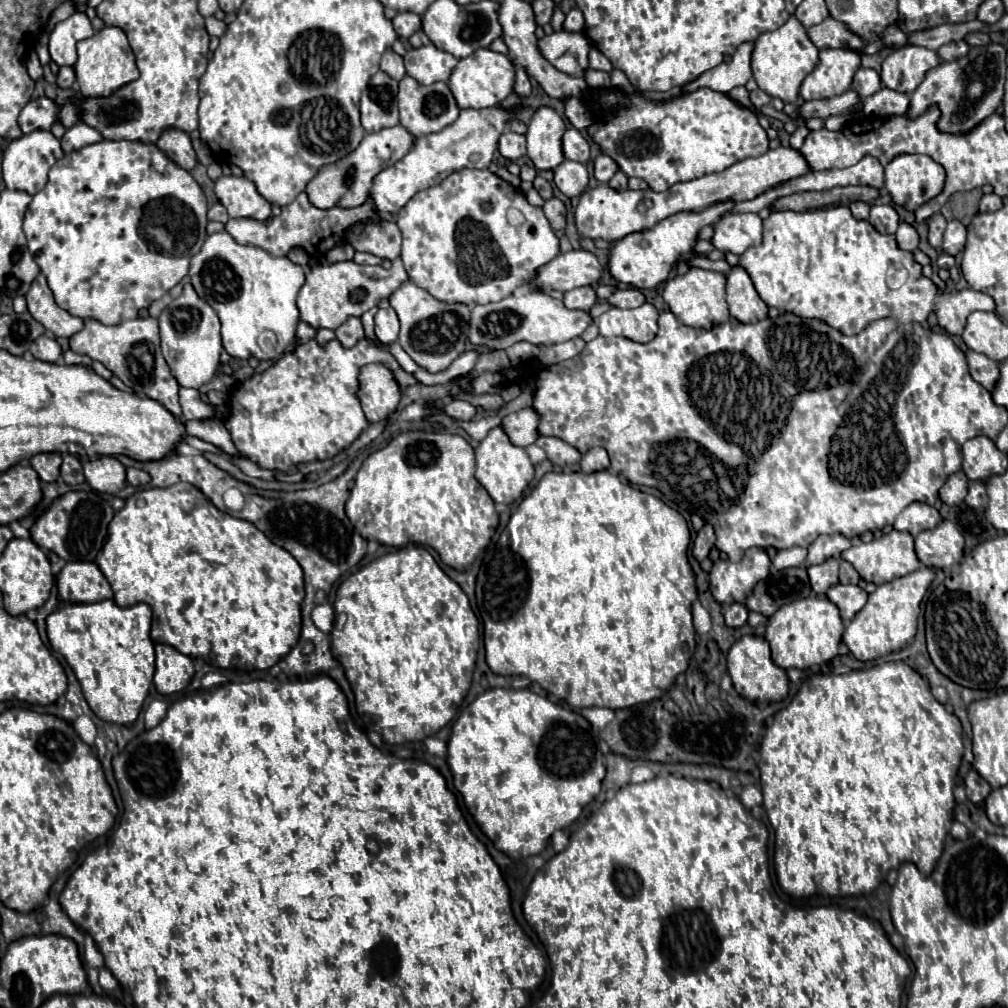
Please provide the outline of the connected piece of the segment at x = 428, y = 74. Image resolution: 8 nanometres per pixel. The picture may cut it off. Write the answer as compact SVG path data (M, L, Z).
M434 45L412 49L404 55L406 73L414 77L420 85L432 85L436 81L448 81L452 75L452 69L456 67L458 59L454 55L448 55L446 51L440 51Z

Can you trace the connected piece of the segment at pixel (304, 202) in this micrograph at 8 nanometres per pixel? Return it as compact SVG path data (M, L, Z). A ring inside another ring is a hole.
M300 193L290 205L282 207L282 213L278 217L272 217L268 221L256 221L256 219L230 219L224 229L240 243L240 245L256 245L266 249L272 255L286 255L292 247L304 247L308 255L312 255L312 249L326 253L332 247L340 245L340 241L344 239L344 229L352 223L358 221L376 221L376 213L374 213L374 203L368 199L362 207L356 209L316 209L310 201L306 193Z

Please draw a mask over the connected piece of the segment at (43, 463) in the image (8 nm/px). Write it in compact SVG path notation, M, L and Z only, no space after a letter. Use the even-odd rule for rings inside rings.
M38 453L30 459L30 465L34 467L34 471L46 483L52 483L60 477L60 463L62 463L62 457L58 453Z

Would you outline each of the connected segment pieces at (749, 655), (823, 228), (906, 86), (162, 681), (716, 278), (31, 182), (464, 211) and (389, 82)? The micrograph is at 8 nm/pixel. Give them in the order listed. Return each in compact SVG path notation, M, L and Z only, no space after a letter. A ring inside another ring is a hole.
M746 635L738 639L728 651L728 673L732 677L734 689L750 701L782 701L788 695L786 671L770 659L770 645L764 637Z
M844 205L824 207L814 211L778 211L770 213L764 221L764 239L740 255L738 267L744 267L756 285L758 295L770 307L790 311L798 317L822 319L830 327L844 335L860 333L868 323L884 317L896 317L902 323L924 323L932 311L938 315L938 325L950 335L962 335L966 319L974 311L994 311L994 299L974 289L953 290L940 293L936 285L920 273L920 265L914 261L910 251L902 251L896 245L894 235L880 235L868 221L852 217Z
M904 45L890 53L882 63L882 83L888 89L910 95L926 77L930 69L940 63L936 51L928 51L926 47Z
M156 645L156 673L154 673L154 685L158 693L170 695L176 691L182 691L194 675L194 665L188 655L182 655L174 647Z
M692 267L686 275L678 275L670 281L666 281L662 297L680 323L694 327L694 329L712 329L730 319L724 287L726 287L726 277L722 273Z
M32 131L30 135L22 135L20 139L10 141L2 161L6 187L26 191L28 195L36 195L48 183L48 171L62 155L64 151L60 147L60 141L50 131Z
M462 169L462 171L456 171L452 175L448 175L448 179L444 179L440 185L436 187L428 187L424 191L418 191L396 215L396 225L400 227L402 231L402 261L404 261L404 269L408 273L408 277L422 289L426 289L430 295L434 295L436 299L440 301L446 301L446 303L492 303L492 301L500 301L508 295L512 295L514 289L518 289L520 285L524 285L528 279L532 279L536 275L536 269L546 265L548 261L552 261L558 253L560 253L560 247L558 247L558 237L554 235L548 219L544 217L544 211L540 207L534 207L526 201L524 193L516 187L512 187L508 181L504 181L502 177L494 175L492 171L488 169Z
M384 71L372 75L360 101L362 127L368 133L398 125L396 91L398 91L398 81L384 75Z

